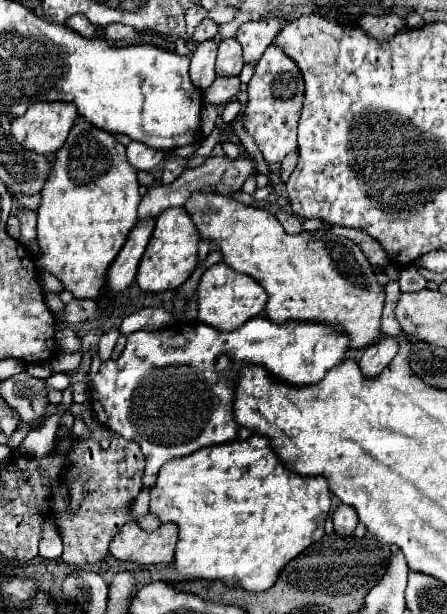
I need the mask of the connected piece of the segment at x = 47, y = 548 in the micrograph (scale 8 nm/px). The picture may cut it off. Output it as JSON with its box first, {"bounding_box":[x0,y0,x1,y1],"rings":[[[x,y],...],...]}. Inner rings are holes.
{"bounding_box":[40,522,62,560],"rings":[[[48,522],[48,526],[42,532],[42,540],[40,540],[40,556],[48,560],[58,560],[60,554],[62,554],[62,540],[54,532],[52,524]]]}

